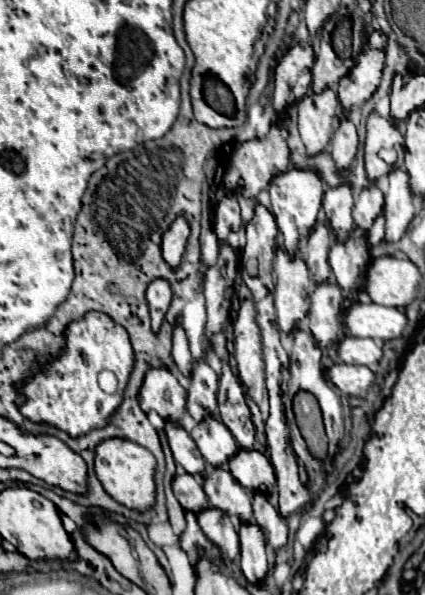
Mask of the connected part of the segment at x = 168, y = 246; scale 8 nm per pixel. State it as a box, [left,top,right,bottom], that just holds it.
[163,216,189,268]

